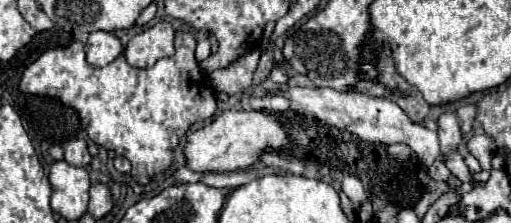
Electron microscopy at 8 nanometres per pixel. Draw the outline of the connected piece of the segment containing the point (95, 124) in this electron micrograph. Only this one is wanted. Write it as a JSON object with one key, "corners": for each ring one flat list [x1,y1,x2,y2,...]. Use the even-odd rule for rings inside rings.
{"corners":[[177,32,175,34,175,54,171,58,159,60,155,66,139,70,131,68,121,54,115,58,107,68,95,68,85,60,85,48,77,40,68,46,53,48,43,52,31,66,25,68,21,76,19,90,25,94,39,94,59,98,63,104,73,106,79,116,83,118,83,126,95,144,103,146,105,150,115,150,117,156,123,156,131,162,131,176,137,184,147,184,155,176,163,174,173,164,173,154,179,146,179,140,187,134,187,130,195,122,207,122,213,118,217,110,217,96,209,82,205,80,205,72,199,68,195,60,195,36,191,32]]}

